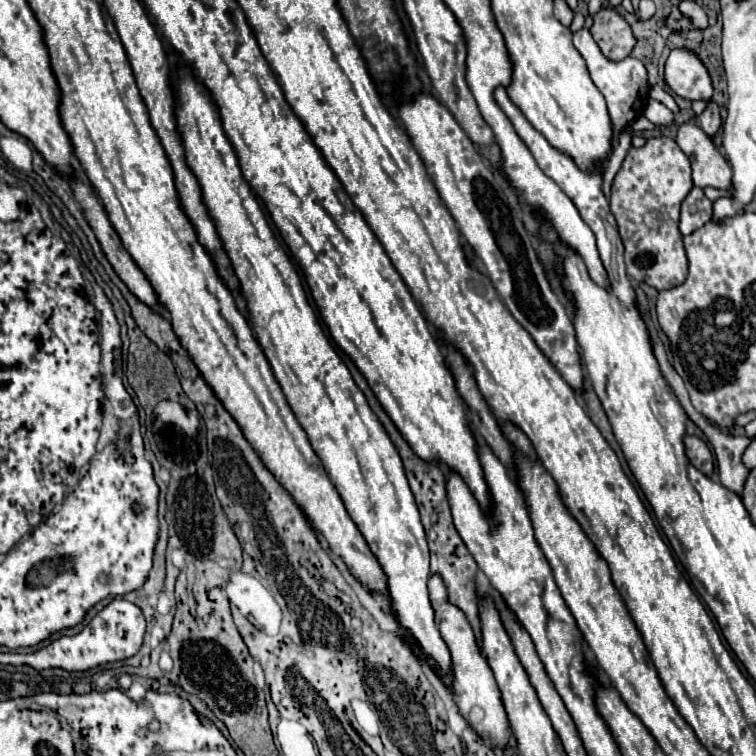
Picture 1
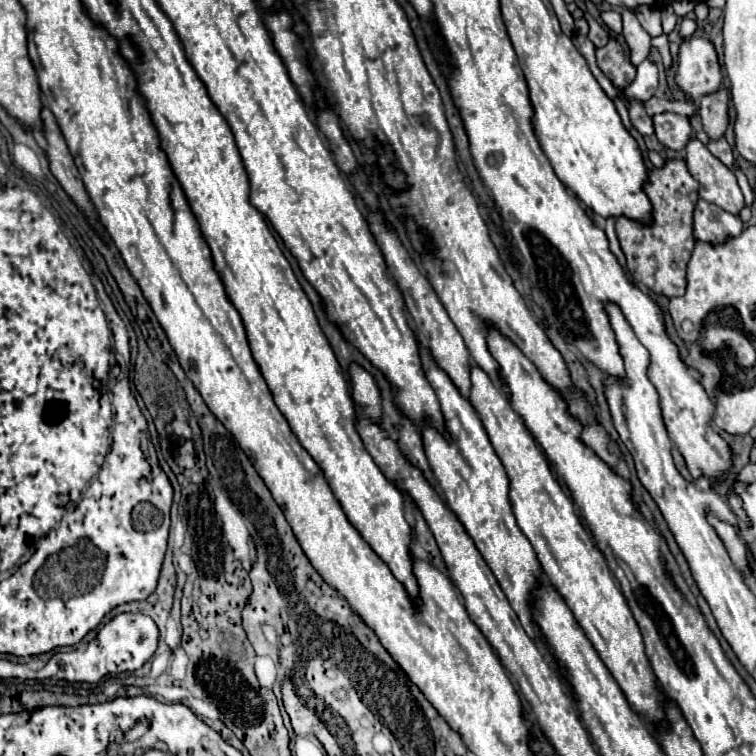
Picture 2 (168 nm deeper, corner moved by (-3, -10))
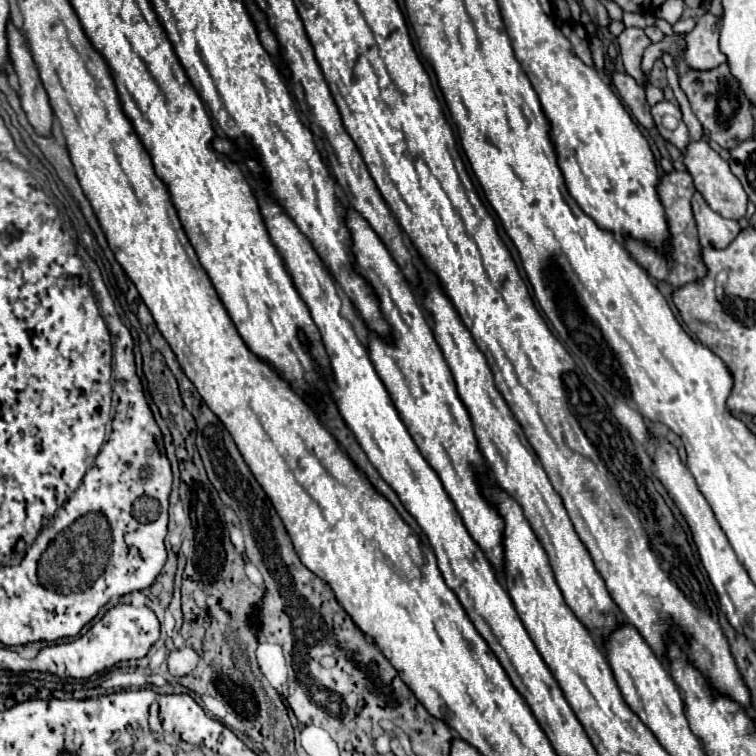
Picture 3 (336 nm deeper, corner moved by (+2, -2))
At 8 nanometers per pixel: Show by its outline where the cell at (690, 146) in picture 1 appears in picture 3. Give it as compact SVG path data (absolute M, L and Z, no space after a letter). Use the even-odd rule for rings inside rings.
M704 140L690 142L686 148L686 154L684 154L684 166L692 174L694 186L698 184L698 192L704 196L704 200L708 202L708 206L712 210L716 210L724 218L732 218L732 220L740 220L746 214L748 196L742 188L740 180L732 174L728 162L708 142L704 142Z

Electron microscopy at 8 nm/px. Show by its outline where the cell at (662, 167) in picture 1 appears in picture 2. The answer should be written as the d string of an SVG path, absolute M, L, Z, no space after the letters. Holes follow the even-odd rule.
M667 160L665 168L653 168L649 178L651 182L645 184L645 192L653 204L653 224L643 226L621 216L617 220L619 244L627 260L627 270L635 282L669 298L683 296L687 284L685 268L695 246L693 210L699 198L699 182L689 174L683 160Z

